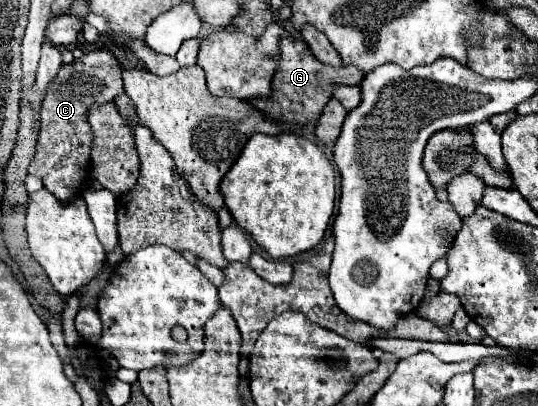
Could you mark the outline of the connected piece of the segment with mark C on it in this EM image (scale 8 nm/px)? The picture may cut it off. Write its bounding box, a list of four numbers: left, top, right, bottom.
[29,51,123,201]

